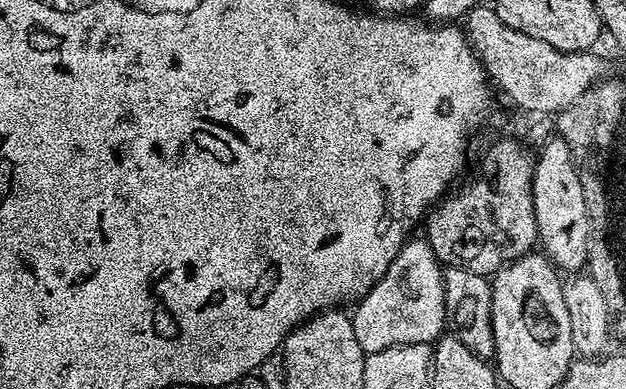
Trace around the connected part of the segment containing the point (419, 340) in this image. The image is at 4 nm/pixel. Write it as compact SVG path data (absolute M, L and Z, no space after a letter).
M406 241L391 267L387 267L383 279L379 279L379 283L356 302L354 309L357 310L352 310L355 339L366 355L396 345L432 346L446 332L441 270L428 241Z

